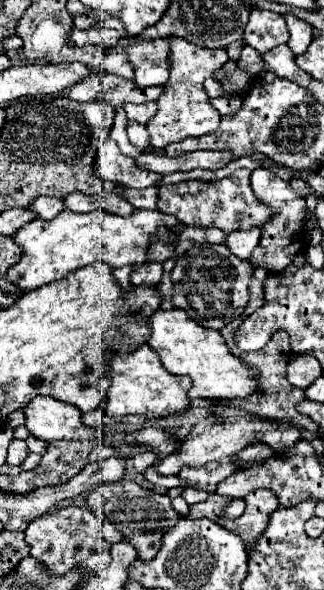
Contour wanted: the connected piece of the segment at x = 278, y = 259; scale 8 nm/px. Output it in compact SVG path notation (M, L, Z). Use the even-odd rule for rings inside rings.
M266 168L252 170L250 186L252 186L254 196L262 204L272 208L272 216L270 216L268 222L262 224L262 236L260 236L258 246L252 252L250 260L252 260L252 264L262 266L268 272L276 274L276 272L282 272L286 266L290 266L296 252L302 252L304 246L306 246L304 228L302 228L302 220L304 220L304 214L306 214L306 202L304 202L304 198L298 198L298 194L290 190L288 182L284 182L282 178L278 178L274 172L270 172ZM298 232L300 232L300 236L298 236Z

